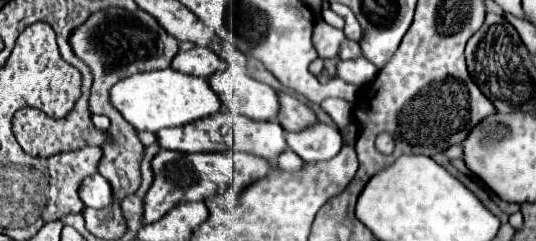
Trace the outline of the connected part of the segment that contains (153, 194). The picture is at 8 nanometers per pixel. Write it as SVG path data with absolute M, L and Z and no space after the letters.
M161 149L159 155L153 159L153 171L155 181L145 197L145 223L159 221L165 213L169 213L175 205L179 205L177 197L183 191L185 201L205 201L213 195L225 193L229 187L233 187L235 169L233 169L233 153L179 153Z

